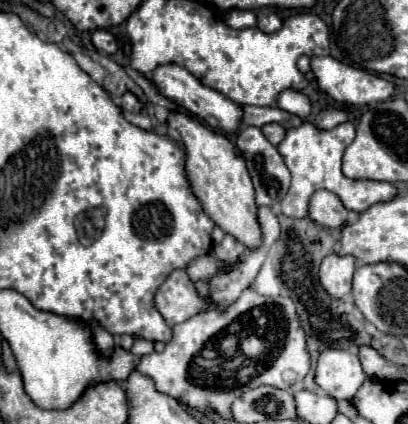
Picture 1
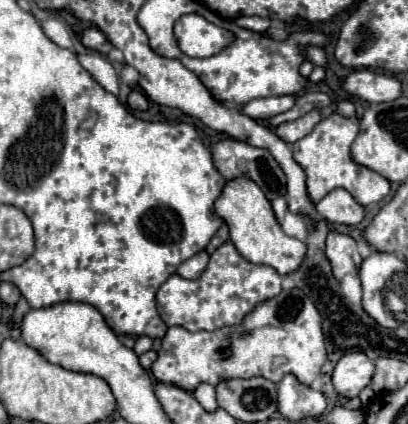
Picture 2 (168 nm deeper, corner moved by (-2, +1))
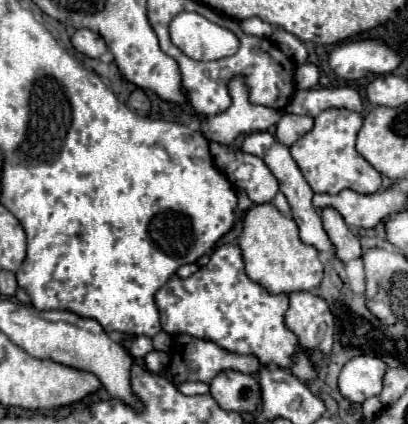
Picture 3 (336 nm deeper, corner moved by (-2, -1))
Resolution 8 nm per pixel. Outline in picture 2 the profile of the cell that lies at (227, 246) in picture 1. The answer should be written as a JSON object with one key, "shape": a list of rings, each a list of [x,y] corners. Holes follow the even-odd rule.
{"shape":[[[226,241],[208,261],[208,267],[198,279],[184,279],[170,275],[158,289],[158,313],[162,321],[172,327],[180,325],[188,331],[216,331],[230,325],[240,325],[248,313],[260,303],[276,297],[282,291],[282,277],[266,265],[248,263],[238,249]]]}

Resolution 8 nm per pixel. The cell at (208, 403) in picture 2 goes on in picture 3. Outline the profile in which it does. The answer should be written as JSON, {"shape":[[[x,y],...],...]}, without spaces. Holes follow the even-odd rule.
{"shape":[[[186,381],[186,383],[180,383],[178,389],[184,393],[184,395],[206,395],[210,391],[210,387],[206,383],[200,383],[200,381]]]}

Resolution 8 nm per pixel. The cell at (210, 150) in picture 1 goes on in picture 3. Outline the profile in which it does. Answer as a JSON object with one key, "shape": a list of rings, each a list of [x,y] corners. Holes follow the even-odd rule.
{"shape":[[[272,203],[252,205],[242,219],[242,235],[238,237],[242,249],[242,259],[246,265],[246,275],[266,287],[270,293],[292,293],[292,291],[310,291],[316,289],[322,281],[322,263],[318,261],[318,251],[312,245],[306,245],[298,237],[298,227],[294,219],[284,217]]]}

